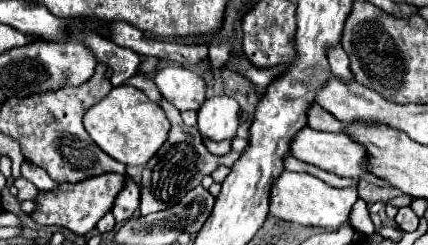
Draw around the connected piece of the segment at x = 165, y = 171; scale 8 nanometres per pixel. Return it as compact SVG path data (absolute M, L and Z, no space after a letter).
M161 99L159 107L165 111L167 119L171 121L171 131L169 131L169 139L165 141L165 145L159 147L159 151L145 165L143 185L141 185L143 187L141 205L139 205L141 215L149 215L155 211L169 209L171 205L177 205L183 193L189 193L191 189L195 189L207 173L215 171L219 165L231 167L237 161L237 157L241 157L241 151L231 151L221 157L211 155L207 147L203 145L203 137L197 131L197 127L189 127L183 123L179 109L175 109L167 99Z

